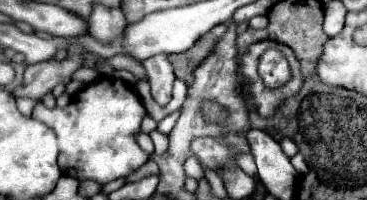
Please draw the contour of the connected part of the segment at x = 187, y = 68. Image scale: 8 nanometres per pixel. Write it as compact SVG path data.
M215 26L211 28L203 38L199 38L199 42L181 54L171 54L169 62L173 66L173 72L177 78L183 78L185 84L191 84L191 74L195 72L195 66L199 66L199 62L203 62L203 58L207 58L207 54L211 54L211 50L215 48L215 42L219 42L219 38L225 34L227 26Z

